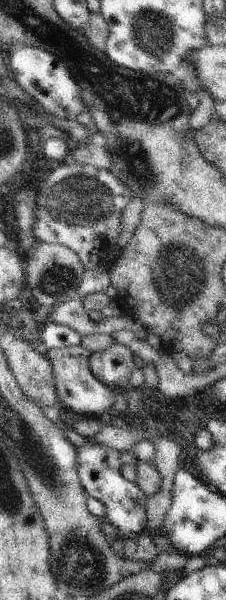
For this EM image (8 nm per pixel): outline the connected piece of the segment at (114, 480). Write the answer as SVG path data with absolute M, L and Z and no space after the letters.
M88 441L77 448L77 472L87 496L96 499L106 507L105 516L108 523L116 527L116 538L108 539L112 551L120 557L124 556L124 558L130 559L125 554L125 545L132 534L146 526L148 498L135 483L122 477L121 468L123 465L120 462L120 457L121 453L118 450L100 445L95 441Z

